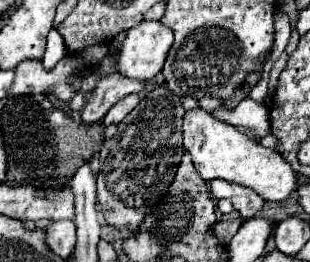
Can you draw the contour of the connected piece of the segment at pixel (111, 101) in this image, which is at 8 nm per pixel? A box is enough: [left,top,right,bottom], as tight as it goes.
[82,72,144,122]

